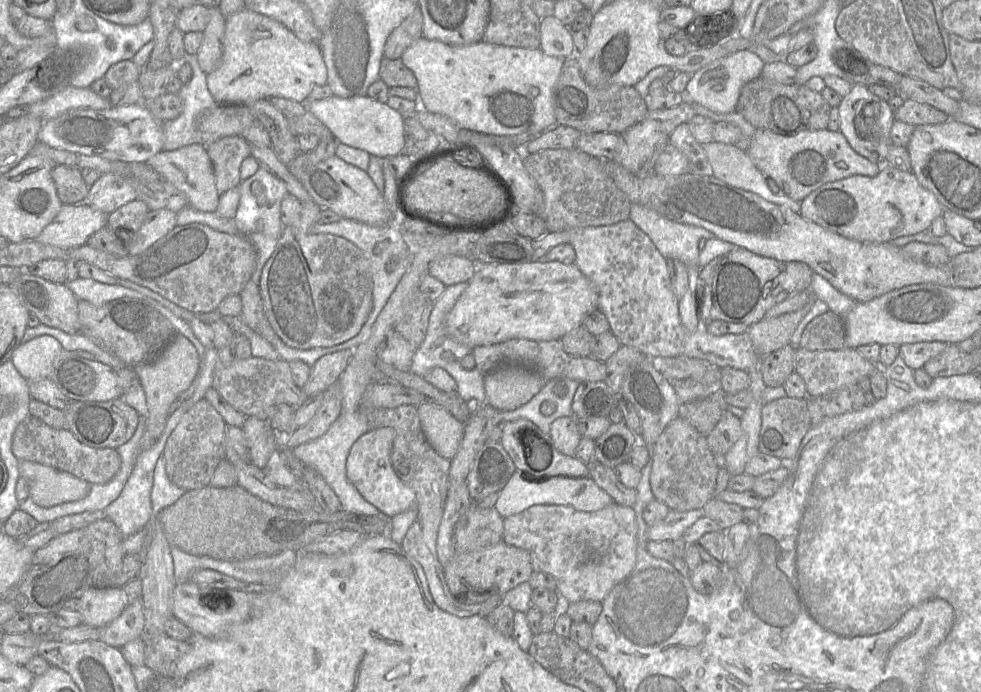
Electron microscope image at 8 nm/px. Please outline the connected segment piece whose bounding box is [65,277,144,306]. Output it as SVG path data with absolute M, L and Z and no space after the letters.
M78 277L76 280L66 282L65 284L78 299L85 300L95 306L102 306L105 303L124 297L144 297L139 292L120 284L109 285L94 279Z

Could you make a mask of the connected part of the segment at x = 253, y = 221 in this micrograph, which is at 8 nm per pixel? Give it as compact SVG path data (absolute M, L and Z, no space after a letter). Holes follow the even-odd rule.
M261 167L254 175L241 181L239 188L240 200L234 220L238 233L248 238L256 250L256 267L252 278L259 284L262 269L273 254L284 227L281 222L281 201L289 192L284 181ZM255 181L260 182L265 188L264 205L258 204L256 197L251 191L251 185Z

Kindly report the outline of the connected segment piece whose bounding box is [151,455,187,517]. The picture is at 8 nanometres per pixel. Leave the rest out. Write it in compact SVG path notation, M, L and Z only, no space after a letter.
M161 455L155 465L151 503L153 517L169 505L175 503L187 491L174 484L166 473L166 461Z

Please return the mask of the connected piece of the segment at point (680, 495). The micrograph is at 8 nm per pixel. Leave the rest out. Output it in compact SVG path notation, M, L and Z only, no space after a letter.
M676 417L663 430L652 447L652 469L650 473L650 486L654 499L667 505L670 510L689 511L701 509L714 497L717 475L722 462L708 447L707 438L701 435L688 421Z

